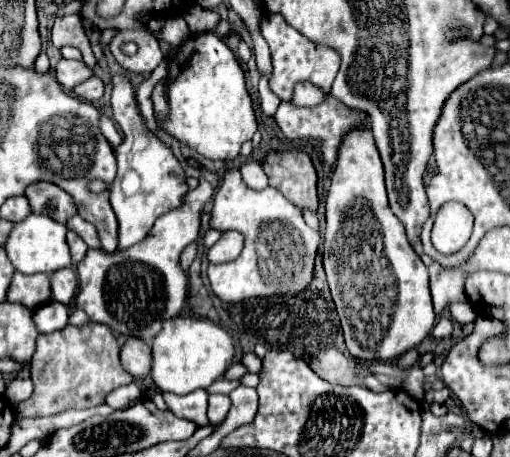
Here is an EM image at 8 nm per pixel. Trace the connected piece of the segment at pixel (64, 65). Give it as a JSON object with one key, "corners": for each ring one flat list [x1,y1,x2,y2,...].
{"corners":[[59,59,53,73,55,73,55,79,67,91,71,91,73,85,77,85,77,83,81,83,81,81,85,81,85,79,89,79,93,75,93,71,87,69,83,61,73,61,73,59]]}

